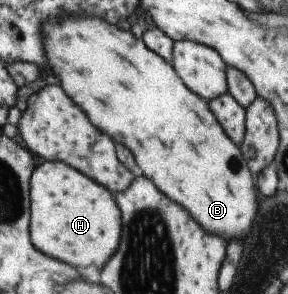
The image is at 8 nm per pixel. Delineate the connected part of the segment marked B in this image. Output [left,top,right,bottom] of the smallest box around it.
[43,18,258,242]

